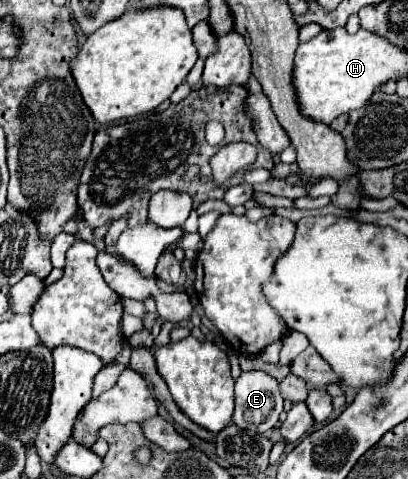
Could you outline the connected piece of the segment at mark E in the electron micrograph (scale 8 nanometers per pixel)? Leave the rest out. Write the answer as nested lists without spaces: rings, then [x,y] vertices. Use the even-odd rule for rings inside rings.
[[[247,371],[235,381],[233,425],[239,429],[265,433],[275,427],[283,411],[279,383],[263,371]]]

